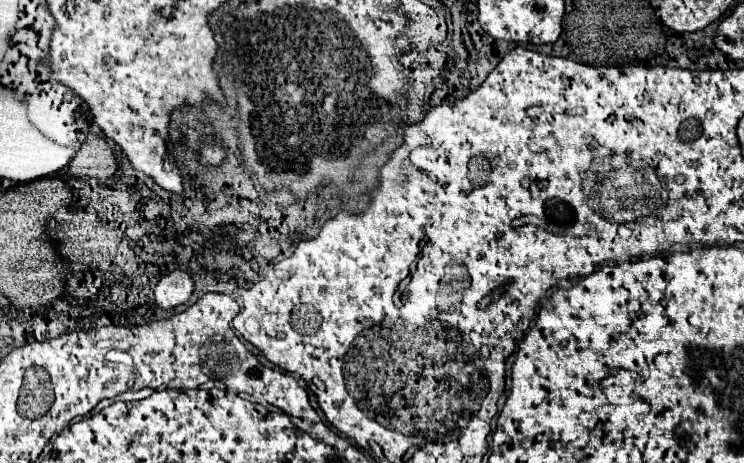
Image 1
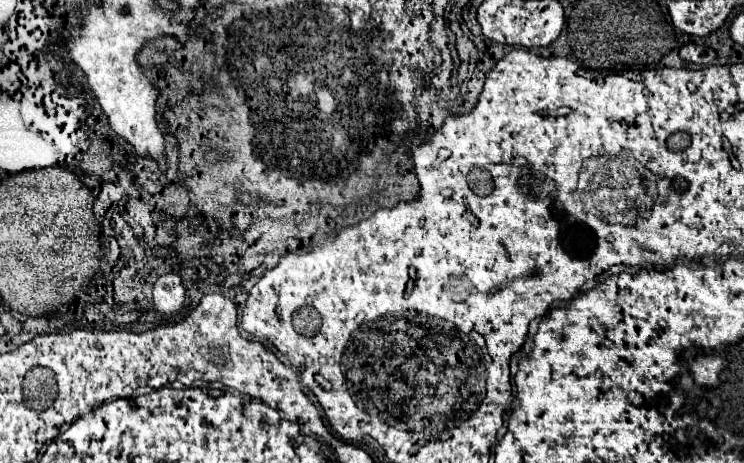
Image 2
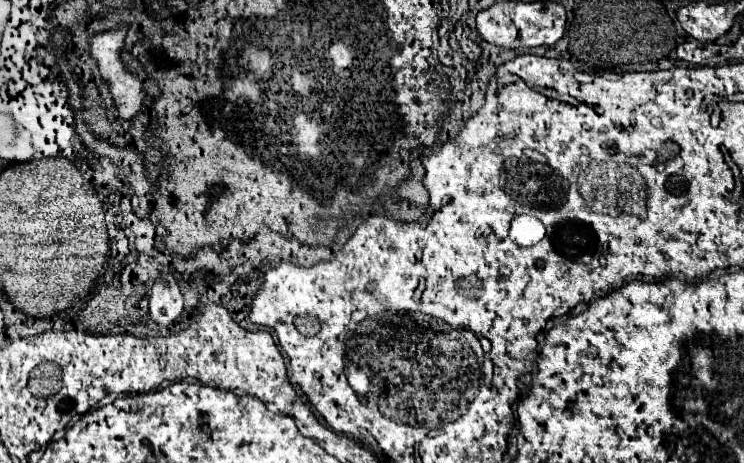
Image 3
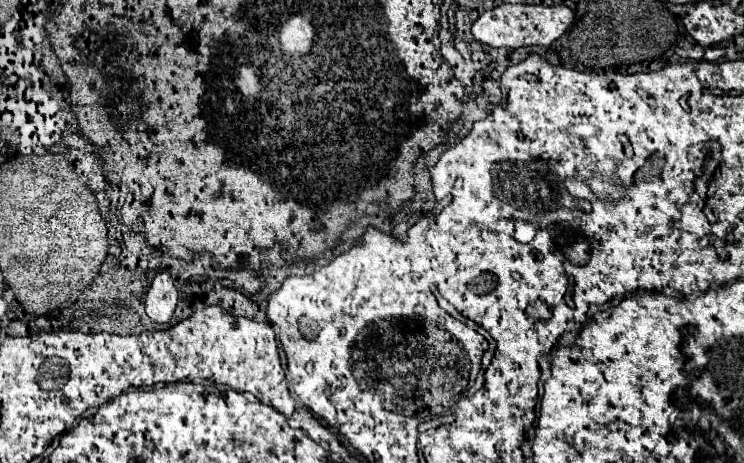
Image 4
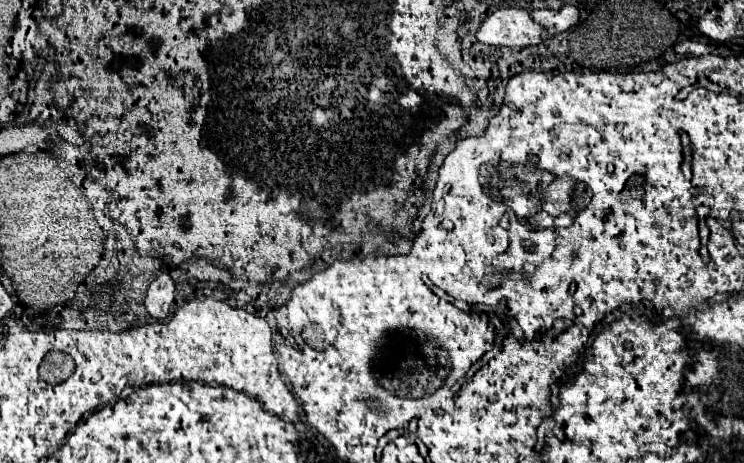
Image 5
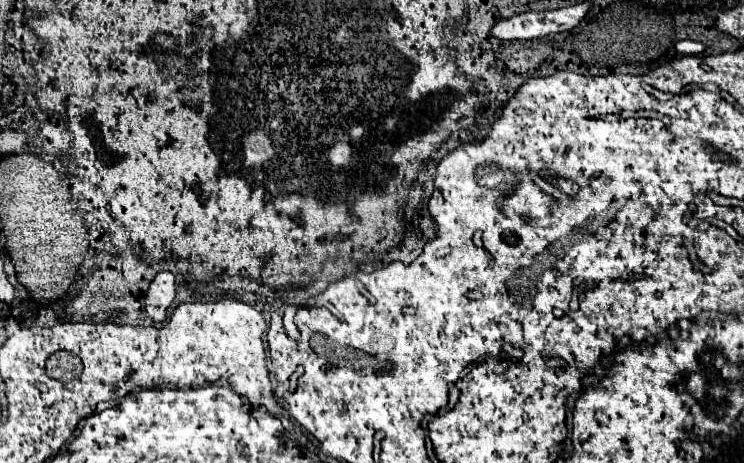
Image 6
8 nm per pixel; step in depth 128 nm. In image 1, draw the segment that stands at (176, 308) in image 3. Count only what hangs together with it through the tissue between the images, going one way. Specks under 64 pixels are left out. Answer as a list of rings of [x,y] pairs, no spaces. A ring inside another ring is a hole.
[[[174,270],[162,276],[154,288],[156,304],[164,310],[184,304],[192,296],[192,292],[194,292],[194,280],[184,270]]]

